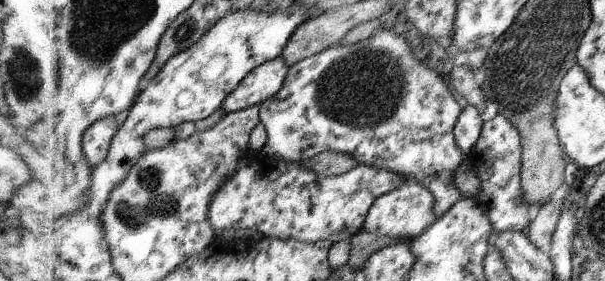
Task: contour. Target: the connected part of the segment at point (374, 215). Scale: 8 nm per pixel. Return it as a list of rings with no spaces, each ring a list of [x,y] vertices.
[[[407,180],[407,183],[399,185],[397,189],[381,195],[373,201],[369,207],[367,217],[363,222],[364,230],[374,233],[377,237],[385,235],[409,235],[411,240],[418,238],[435,221],[435,197],[427,187],[422,187],[419,183]]]

